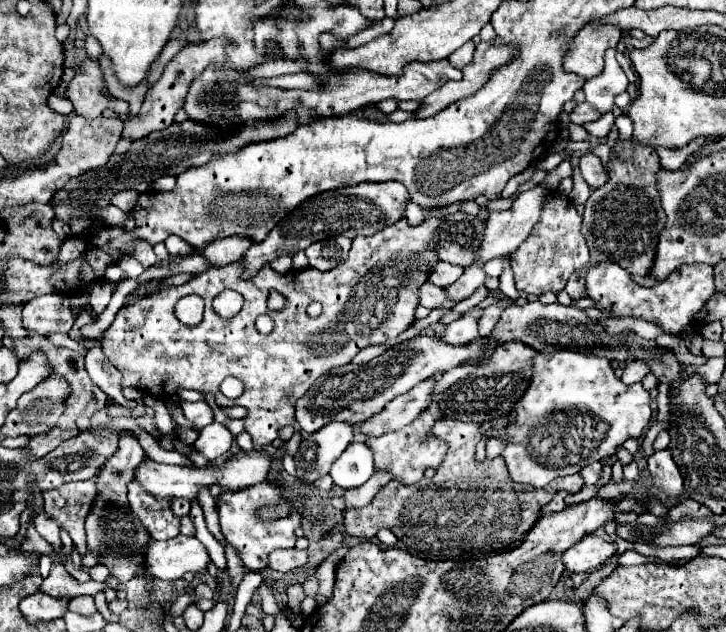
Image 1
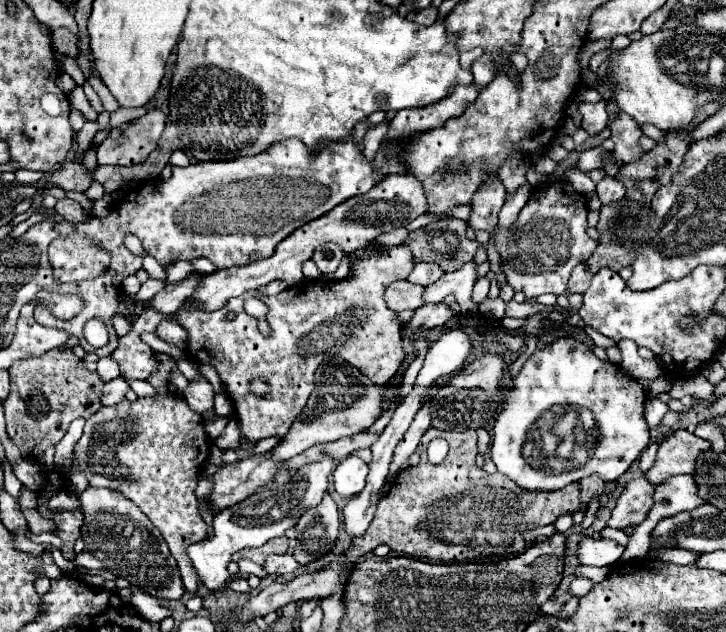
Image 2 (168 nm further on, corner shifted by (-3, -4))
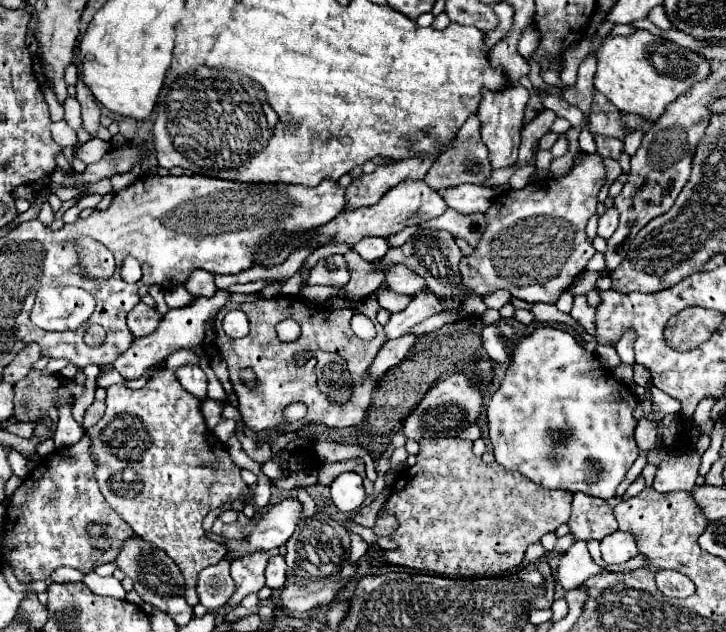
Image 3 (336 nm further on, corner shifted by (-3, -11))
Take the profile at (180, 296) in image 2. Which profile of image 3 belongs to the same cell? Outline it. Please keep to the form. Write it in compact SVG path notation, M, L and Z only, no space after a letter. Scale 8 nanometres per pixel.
M142 301L128 313L128 329L132 331L134 337L144 337L148 333L152 333L158 327L158 321L162 319L162 315L154 309L144 305Z

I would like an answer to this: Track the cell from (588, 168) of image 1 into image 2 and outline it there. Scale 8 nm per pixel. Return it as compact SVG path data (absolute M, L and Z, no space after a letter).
M606 176L598 186L596 186L596 194L600 198L602 204L616 204L622 196L624 196L624 186L616 180Z

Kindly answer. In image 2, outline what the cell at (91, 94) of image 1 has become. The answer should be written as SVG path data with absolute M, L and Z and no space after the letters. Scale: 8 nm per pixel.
M86 122L86 124L82 126L82 130L76 132L76 146L78 146L78 150L76 150L76 160L78 160L78 162L84 158L84 152L88 150L88 146L90 146L96 130L98 130L98 124L96 124L96 122Z

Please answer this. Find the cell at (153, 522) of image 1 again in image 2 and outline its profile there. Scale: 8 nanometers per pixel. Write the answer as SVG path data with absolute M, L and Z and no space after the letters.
M166 384L166 386L162 386L162 388L156 388L156 396L136 398L134 402L130 402L130 400L124 398L124 400L120 400L120 402L114 404L114 406L102 406L100 412L92 414L92 416L86 420L86 424L84 424L84 434L82 434L82 438L78 440L76 448L74 448L74 460L84 468L90 486L94 486L94 488L110 488L110 490L114 490L114 492L120 492L122 496L126 496L128 500L132 500L132 502L150 518L150 522L162 532L162 536L164 536L164 540L166 540L166 544L168 544L172 556L174 556L176 562L178 562L178 568L180 568L184 586L186 586L186 590L188 590L190 594L196 594L196 590L198 590L198 574L196 574L196 570L194 570L194 566L192 566L192 562L190 562L190 558L188 558L188 554L186 554L186 548L188 548L190 544L194 544L194 542L200 542L200 540L208 538L208 526L206 526L206 522L202 520L202 516L198 514L198 502L196 502L196 496L194 496L194 490L196 490L198 480L200 480L200 472L202 472L202 468L204 468L204 464L206 464L206 460L208 460L208 454L210 454L210 440L208 440L208 434L204 432L202 416L200 416L198 412L194 412L194 410L188 406L188 402L184 400L184 396L182 396L182 394L176 394L176 392L170 388L170 384Z

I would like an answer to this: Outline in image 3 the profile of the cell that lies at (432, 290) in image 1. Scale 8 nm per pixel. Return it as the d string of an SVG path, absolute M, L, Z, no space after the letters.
M384 289L384 291L378 291L378 303L388 313L400 313L410 303L410 297L400 295L400 293L392 291L392 289Z

